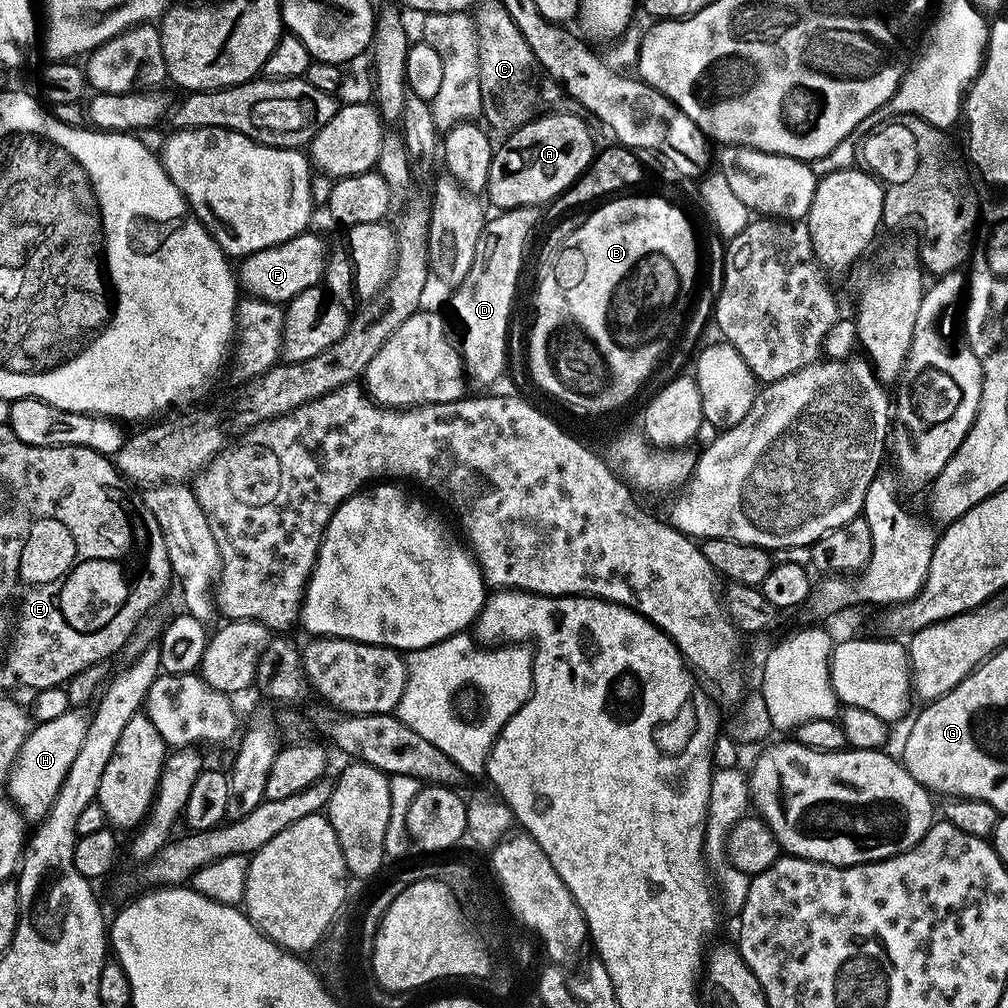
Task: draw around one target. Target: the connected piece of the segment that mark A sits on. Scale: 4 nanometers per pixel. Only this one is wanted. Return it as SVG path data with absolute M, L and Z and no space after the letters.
M556 112L553 116L537 115L501 144L504 145L501 148L499 145L492 157L486 193L487 203L492 203L500 212L539 209L553 203L580 180L598 151L591 130L578 117L567 116L564 112Z

